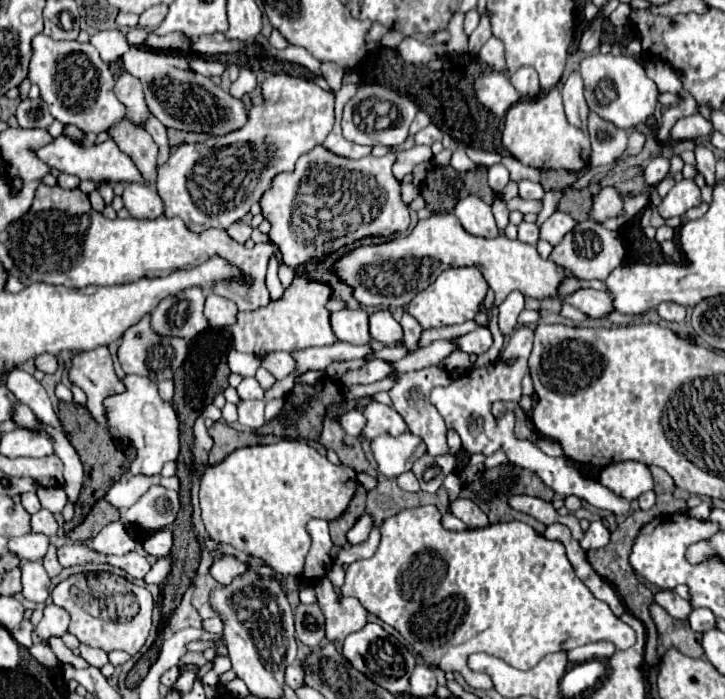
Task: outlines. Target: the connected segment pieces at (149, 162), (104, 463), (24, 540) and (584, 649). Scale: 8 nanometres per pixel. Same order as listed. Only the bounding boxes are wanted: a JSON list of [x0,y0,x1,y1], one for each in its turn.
[[110,120,158,184],[58,402,124,506],[8,534,50,560],[568,642,614,662]]

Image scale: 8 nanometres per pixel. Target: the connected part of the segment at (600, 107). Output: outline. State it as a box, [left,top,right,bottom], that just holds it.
[580,52,656,130]

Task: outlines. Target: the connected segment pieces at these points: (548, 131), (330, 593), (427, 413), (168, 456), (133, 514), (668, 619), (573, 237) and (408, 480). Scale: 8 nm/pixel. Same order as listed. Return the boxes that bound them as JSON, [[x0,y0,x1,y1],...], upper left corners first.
[[502,88,590,170],[316,578,368,642],[388,366,452,456],[104,374,178,474],[124,486,178,530],[650,604,702,658],[550,220,626,280],[396,472,420,492]]

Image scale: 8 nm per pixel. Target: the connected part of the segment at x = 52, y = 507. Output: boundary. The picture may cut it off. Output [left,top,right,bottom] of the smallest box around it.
[42,488,68,514]

